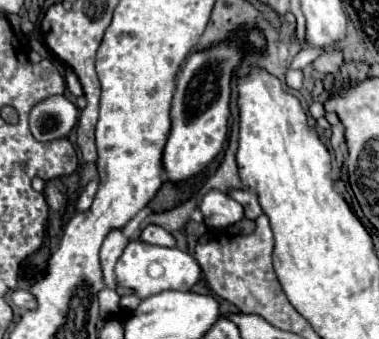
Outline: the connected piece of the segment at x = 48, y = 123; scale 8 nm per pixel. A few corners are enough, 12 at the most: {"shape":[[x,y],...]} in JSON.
{"shape":[[67,95],[33,105],[29,131],[41,143],[65,139],[79,109]]}

